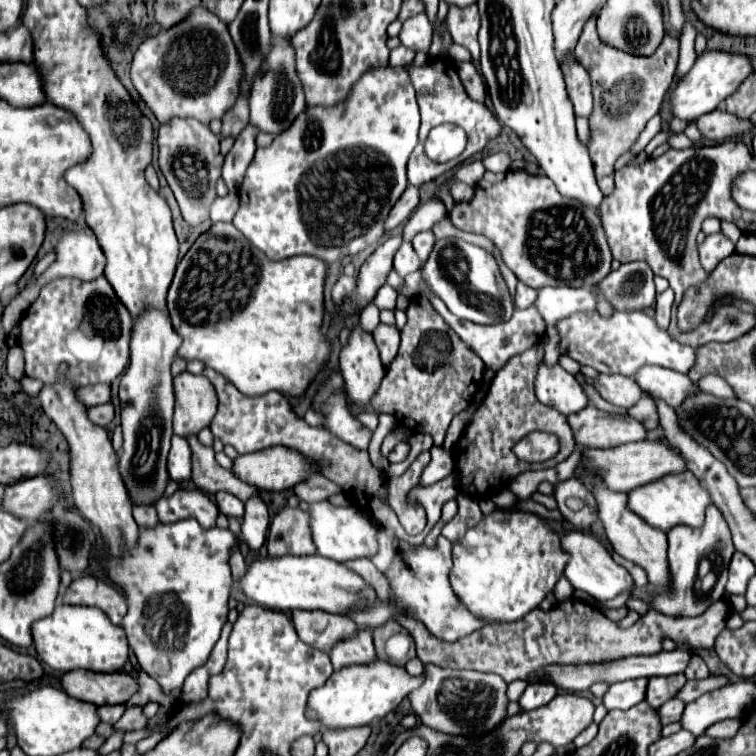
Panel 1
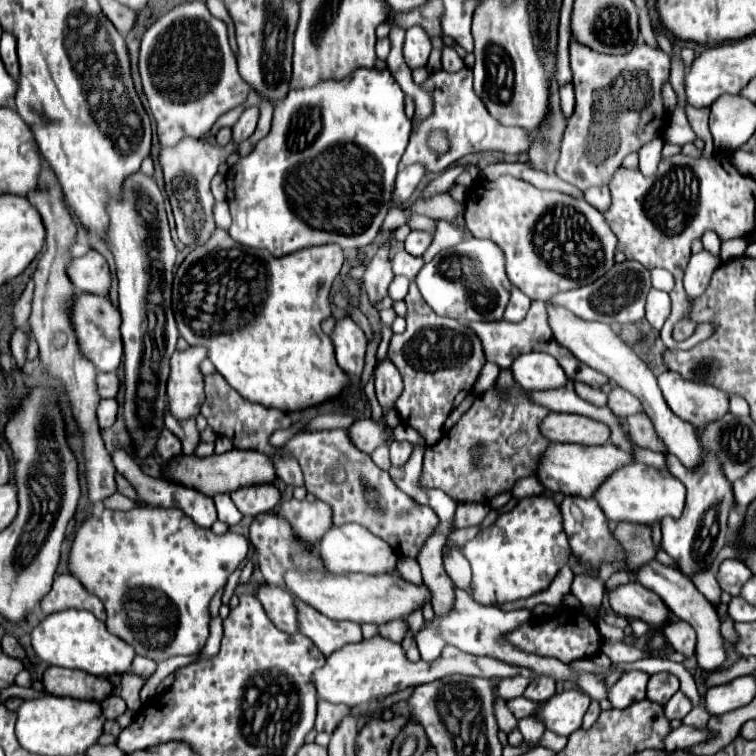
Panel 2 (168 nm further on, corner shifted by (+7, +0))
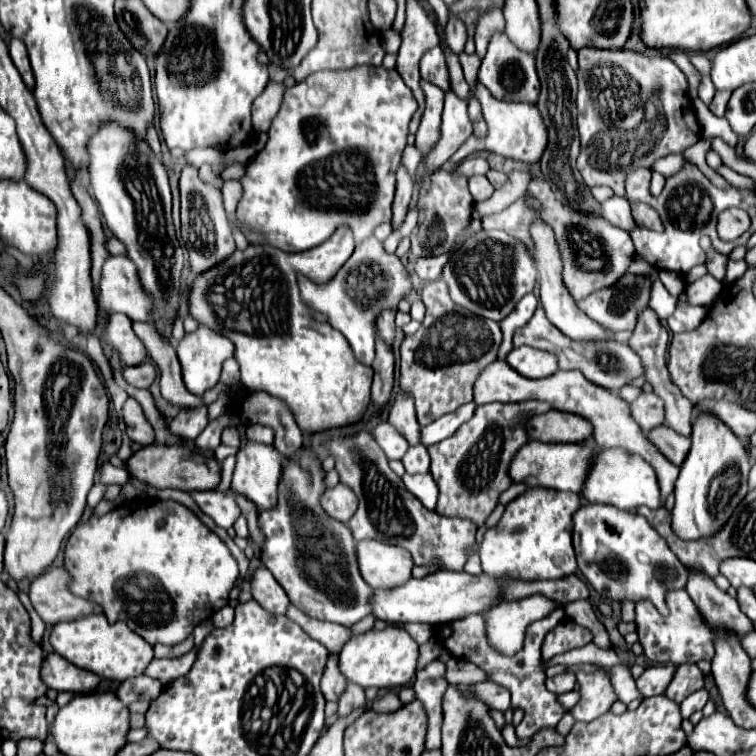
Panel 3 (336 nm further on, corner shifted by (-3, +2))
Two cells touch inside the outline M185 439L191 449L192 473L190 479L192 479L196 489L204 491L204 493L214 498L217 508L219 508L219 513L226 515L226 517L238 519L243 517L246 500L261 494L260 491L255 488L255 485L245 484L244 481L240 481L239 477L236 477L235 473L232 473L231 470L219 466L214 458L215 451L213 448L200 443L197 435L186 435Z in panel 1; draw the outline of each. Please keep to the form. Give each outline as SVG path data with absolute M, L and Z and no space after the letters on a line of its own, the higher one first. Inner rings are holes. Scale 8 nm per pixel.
M186 435L185 439L191 449L192 473L190 479L196 489L204 491L212 497L218 491L230 492L244 503L252 496L261 494L255 485L245 484L231 470L219 466L214 458L213 448L200 443L197 435Z
M218 491L213 497L219 513L226 517L240 518L245 514L245 503L230 492Z

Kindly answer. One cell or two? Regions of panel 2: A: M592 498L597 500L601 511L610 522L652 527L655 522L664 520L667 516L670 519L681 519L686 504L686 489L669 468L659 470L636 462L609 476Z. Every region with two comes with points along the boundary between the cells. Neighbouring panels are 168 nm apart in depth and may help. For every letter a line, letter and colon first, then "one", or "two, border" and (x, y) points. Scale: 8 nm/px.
A: one

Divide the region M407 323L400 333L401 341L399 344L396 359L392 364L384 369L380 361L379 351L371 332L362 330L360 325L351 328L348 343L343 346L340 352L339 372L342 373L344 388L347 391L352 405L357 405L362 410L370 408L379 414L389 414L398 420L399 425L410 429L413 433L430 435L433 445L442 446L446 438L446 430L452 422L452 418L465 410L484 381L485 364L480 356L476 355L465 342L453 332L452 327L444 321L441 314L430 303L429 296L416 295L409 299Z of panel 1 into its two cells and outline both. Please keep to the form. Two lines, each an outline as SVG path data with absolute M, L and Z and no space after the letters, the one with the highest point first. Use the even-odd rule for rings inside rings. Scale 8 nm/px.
M413 296L405 312L407 323L399 331L401 341L396 359L387 366L384 379L372 396L370 410L394 416L399 425L413 433L430 435L433 445L442 446L452 418L473 403L476 393L481 391L485 364L453 332L430 303L429 296Z
M355 325L347 342L341 348L338 371L342 373L344 388L352 405L366 410L370 408L372 396L376 395L386 369L380 361L371 332Z

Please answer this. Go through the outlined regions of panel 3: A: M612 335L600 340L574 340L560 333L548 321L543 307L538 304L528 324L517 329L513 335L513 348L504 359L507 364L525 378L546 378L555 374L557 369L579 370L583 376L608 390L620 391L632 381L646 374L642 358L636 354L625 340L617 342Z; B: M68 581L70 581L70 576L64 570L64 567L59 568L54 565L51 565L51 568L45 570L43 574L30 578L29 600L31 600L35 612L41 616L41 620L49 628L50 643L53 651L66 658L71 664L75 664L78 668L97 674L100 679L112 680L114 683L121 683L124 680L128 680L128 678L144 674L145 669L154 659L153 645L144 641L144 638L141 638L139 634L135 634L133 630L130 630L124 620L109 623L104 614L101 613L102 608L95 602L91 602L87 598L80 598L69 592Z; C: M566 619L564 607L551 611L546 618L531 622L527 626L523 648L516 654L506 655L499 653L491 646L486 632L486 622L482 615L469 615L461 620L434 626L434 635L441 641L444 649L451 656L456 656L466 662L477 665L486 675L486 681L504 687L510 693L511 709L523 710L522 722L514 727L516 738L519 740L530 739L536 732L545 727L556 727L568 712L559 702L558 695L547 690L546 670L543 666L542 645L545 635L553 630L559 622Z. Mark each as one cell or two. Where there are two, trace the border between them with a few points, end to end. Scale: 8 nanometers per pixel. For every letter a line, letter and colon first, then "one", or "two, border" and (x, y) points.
A: two, border (513, 347), (519, 344), (526, 344), (550, 352), (555, 356), (555, 361), (559, 367)
B: two, border (100, 612), (89, 613), (70, 621), (58, 621), (49, 628)
C: one

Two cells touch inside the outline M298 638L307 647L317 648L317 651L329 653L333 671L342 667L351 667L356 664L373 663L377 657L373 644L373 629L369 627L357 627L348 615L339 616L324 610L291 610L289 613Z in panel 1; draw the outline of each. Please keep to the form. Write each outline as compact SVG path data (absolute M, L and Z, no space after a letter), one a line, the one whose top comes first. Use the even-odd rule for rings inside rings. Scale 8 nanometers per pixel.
M291 610L289 613L298 638L307 647L329 653L336 643L355 635L358 627L348 615L339 616L324 610Z
M359 627L355 635L342 639L329 651L333 671L356 664L373 663L377 657L373 644L373 629Z

